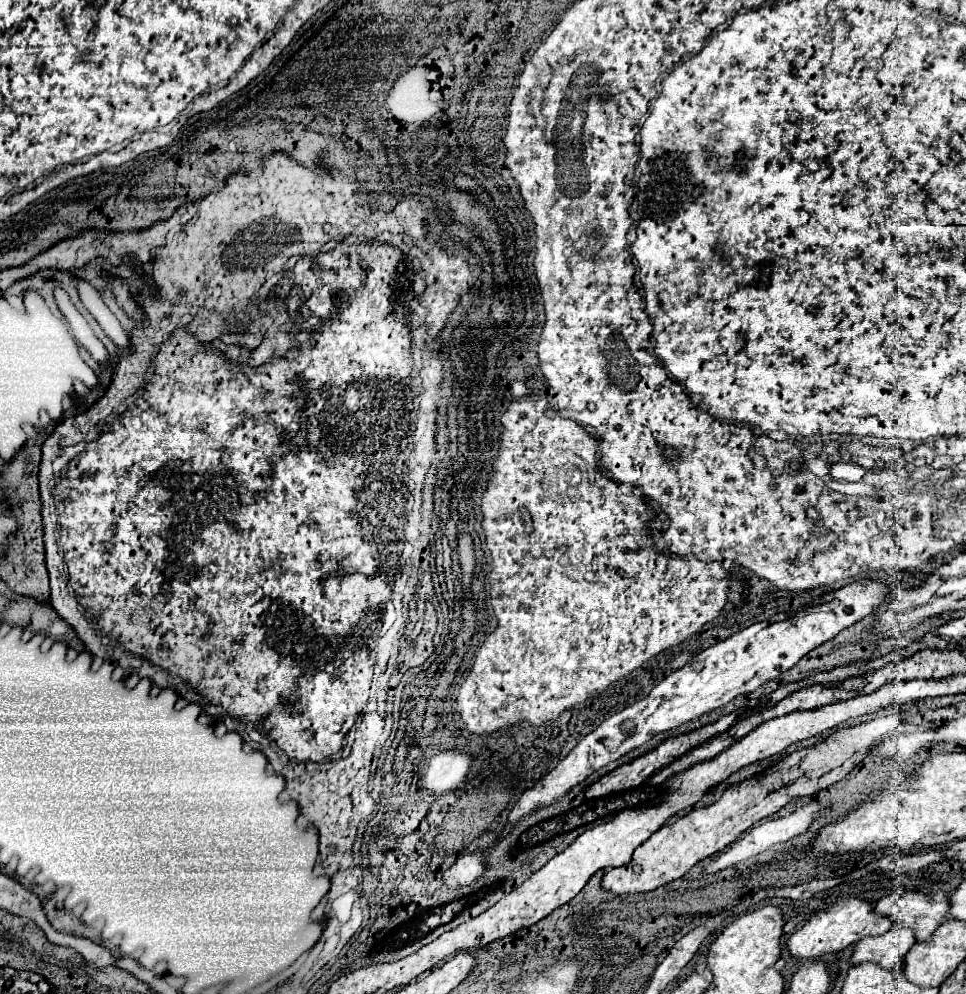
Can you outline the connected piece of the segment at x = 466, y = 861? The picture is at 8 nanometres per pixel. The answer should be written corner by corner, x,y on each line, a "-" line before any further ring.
475,850
473,854
465,854
461,856
445,874
445,884
449,888
457,888
457,886
467,886
471,882
475,882
479,876
483,876
485,868
483,868
485,860
483,860
483,852

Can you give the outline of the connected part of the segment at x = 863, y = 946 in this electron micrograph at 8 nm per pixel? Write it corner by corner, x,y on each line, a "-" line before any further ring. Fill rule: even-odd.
893,924
889,932
881,936
867,936
855,944
855,952
851,956
853,964
861,962
877,962
883,968
897,968
905,964
905,956
915,944
913,932
901,924

